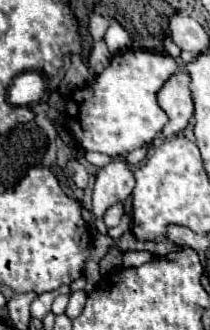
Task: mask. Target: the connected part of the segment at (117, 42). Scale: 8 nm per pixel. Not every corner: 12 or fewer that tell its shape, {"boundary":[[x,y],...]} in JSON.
{"boundary":[[116,21],[104,41],[110,53],[130,47],[130,35]]}

